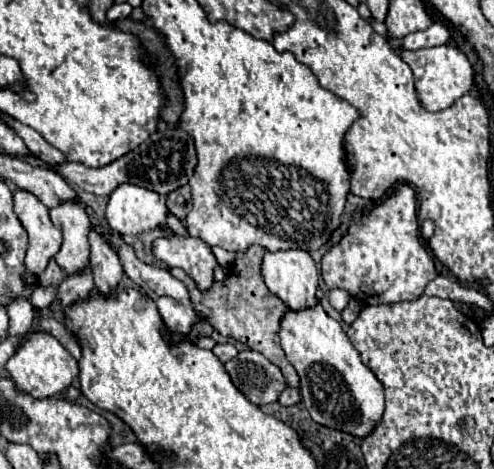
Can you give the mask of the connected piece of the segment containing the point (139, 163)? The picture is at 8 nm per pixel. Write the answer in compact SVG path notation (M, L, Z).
M169 128L165 132L151 134L137 150L131 150L129 154L117 158L115 162L103 168L87 168L83 164L69 162L69 166L61 166L61 170L57 172L61 172L69 184L97 196L109 196L121 184L135 184L153 190L157 194L171 194L173 190L189 184L189 178L195 174L195 166L197 166L197 152L193 138L185 130Z

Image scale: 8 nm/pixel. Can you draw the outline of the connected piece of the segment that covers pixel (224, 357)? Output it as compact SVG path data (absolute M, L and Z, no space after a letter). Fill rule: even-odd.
M217 344L217 346L213 348L213 354L225 364L225 362L229 362L231 358L237 356L237 350L235 350L235 346L231 346L231 344Z

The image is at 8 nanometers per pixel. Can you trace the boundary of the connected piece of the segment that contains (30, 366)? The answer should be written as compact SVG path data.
M31 332L21 342L17 352L9 358L5 372L21 392L33 398L51 398L71 386L71 382L79 376L79 366L77 360L63 348L63 344L55 336L51 336L49 332Z

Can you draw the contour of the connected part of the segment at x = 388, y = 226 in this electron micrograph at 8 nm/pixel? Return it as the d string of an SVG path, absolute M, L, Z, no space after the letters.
M397 186L385 200L374 204L373 210L367 216L355 214L355 224L349 228L347 236L323 256L321 276L327 284L327 288L343 288L353 298L357 298L369 306L385 304L385 302L393 304L393 302L403 302L403 300L417 300L423 294L429 280L433 280L437 276L437 272L435 272L431 254L421 244L417 208L415 207L417 207L417 200L415 200L413 188Z

